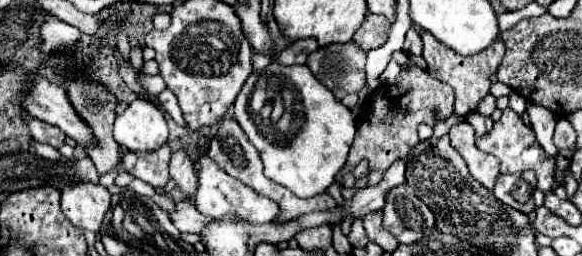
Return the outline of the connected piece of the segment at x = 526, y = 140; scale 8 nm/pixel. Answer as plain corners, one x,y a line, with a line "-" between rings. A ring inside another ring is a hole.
511,108
503,110
503,116
499,118
499,122
495,122
493,130
485,136
481,136
477,140
479,150
493,154
499,164
501,164
501,174
517,174
523,170
533,170
537,176
537,190
541,192
551,192
553,190
553,170
555,170
555,160
547,158
545,150
541,148
541,144
535,138
535,132
523,124
521,116
515,114

